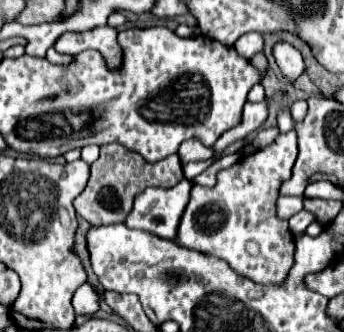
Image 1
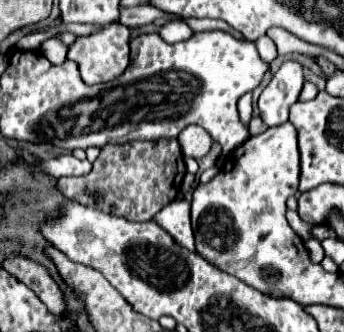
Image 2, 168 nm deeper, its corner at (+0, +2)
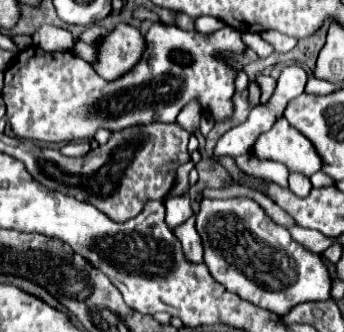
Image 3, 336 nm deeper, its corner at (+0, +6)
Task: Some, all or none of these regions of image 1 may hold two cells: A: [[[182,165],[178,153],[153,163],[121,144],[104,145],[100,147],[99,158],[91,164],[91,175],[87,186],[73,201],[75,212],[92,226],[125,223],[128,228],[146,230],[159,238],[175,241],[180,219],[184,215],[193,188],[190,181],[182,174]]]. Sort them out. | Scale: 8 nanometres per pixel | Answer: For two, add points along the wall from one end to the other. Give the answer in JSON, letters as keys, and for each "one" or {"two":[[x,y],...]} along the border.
{"A":{"two":[[184,179],[182,178],[171,187],[150,186],[144,189],[134,199],[125,222]]}}

